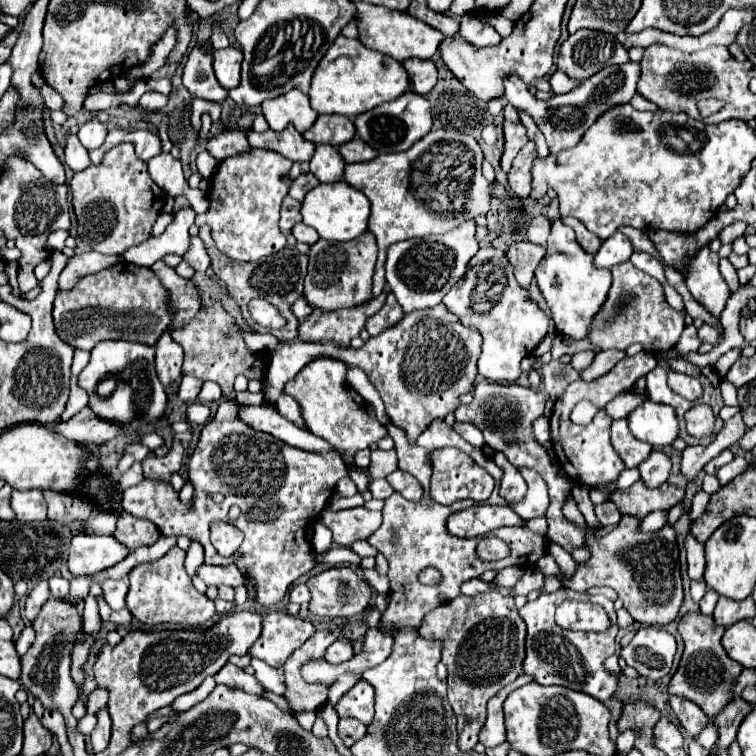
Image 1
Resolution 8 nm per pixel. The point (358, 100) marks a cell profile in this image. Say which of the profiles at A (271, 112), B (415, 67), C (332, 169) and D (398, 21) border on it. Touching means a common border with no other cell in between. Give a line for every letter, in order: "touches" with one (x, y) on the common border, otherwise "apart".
A: touches (311, 105)
B: touches (407, 75)
C: apart
D: touches (379, 51)

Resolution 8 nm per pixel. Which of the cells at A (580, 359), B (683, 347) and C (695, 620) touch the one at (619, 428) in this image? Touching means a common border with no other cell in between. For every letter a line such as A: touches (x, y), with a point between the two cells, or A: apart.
A: apart
B: apart
C: apart

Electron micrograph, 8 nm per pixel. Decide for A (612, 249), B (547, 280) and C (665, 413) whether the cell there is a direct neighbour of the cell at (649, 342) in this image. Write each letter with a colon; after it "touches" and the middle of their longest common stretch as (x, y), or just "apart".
A: touches (619, 263)
B: touches (603, 303)
C: apart

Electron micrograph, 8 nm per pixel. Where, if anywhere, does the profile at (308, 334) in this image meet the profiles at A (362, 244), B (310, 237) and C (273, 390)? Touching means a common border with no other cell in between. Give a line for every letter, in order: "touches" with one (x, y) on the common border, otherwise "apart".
A: touches (342, 308)
B: apart
C: touches (317, 342)

